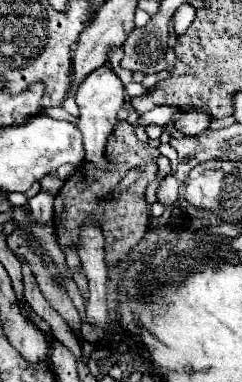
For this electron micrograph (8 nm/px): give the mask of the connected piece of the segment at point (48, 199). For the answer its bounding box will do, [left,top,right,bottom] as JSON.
[28,192,54,226]

